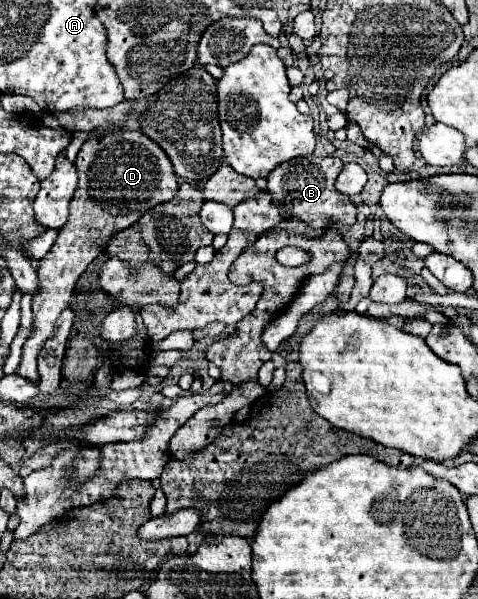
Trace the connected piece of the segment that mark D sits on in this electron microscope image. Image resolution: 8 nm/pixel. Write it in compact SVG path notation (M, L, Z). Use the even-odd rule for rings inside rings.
M116 131L116 133L104 135L104 137L88 137L88 141L82 145L76 161L74 161L74 165L78 169L80 179L78 179L78 189L76 189L76 193L74 193L74 197L70 201L70 219L60 229L58 239L52 245L52 249L46 253L46 257L38 261L40 293L32 301L34 329L32 329L32 335L26 339L26 343L22 347L22 361L20 361L18 369L16 369L16 375L28 379L34 385L38 385L38 373L36 373L38 353L44 347L44 341L48 341L48 337L52 337L54 321L68 307L68 301L72 297L72 289L74 289L74 283L78 281L78 277L106 249L108 241L120 229L126 229L126 227L134 225L148 209L152 209L158 203L170 201L178 191L178 177L176 177L176 173L172 169L172 163L168 161L168 155L164 153L164 149L160 149L156 145L156 141L152 141L150 137L146 137L140 131Z

